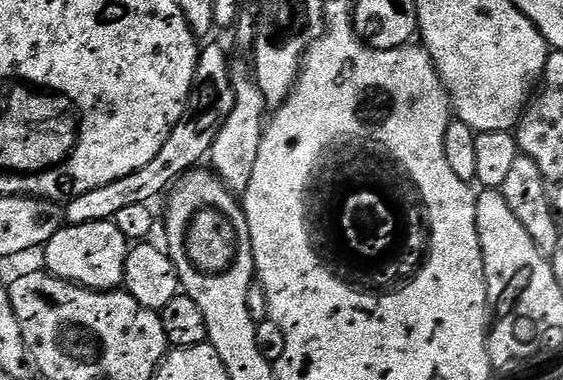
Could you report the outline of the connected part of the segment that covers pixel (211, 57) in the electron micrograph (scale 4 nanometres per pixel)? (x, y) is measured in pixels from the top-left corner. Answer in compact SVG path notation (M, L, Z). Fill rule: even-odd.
M209 46L197 56L193 92L185 105L179 124L171 132L167 144L159 148L159 153L151 159L151 164L139 168L139 172L131 172L131 176L122 176L119 180L111 180L111 184L103 184L103 188L91 188L91 192L83 192L83 196L75 196L64 203L65 222L70 226L79 224L95 224L112 220L115 212L128 208L131 204L148 206L156 203L156 198L166 193L190 170L200 167L211 152L211 144L215 144L215 136L219 136L219 128L231 116L231 108L235 108L235 88L233 87L233 66L221 46Z

